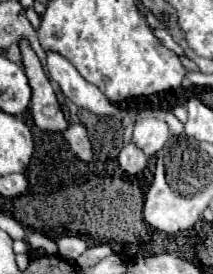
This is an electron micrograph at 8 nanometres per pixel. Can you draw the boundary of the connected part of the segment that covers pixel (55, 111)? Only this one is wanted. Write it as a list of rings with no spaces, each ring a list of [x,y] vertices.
[[[20,40],[20,52],[22,52],[22,64],[26,70],[26,76],[30,80],[32,92],[34,92],[30,110],[32,110],[32,120],[34,120],[36,128],[40,128],[42,132],[66,130],[68,120],[64,118],[60,104],[56,100],[56,94],[50,86],[50,80],[44,74],[42,64],[40,64],[36,52],[30,48],[28,40]]]

